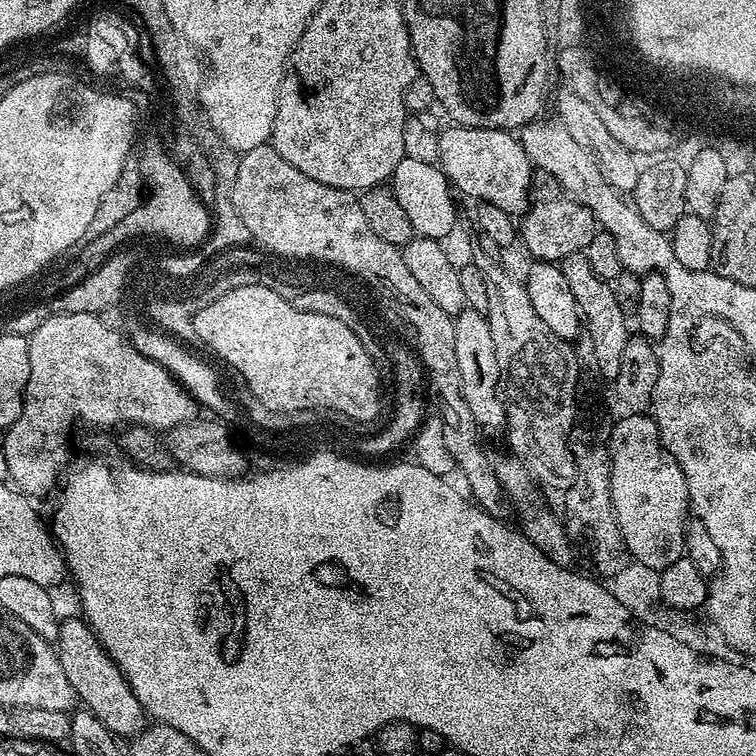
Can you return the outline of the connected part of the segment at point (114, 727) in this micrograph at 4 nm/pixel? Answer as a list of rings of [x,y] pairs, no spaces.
[[[83,618],[77,620],[60,620],[60,635],[58,637],[58,651],[62,670],[66,670],[66,678],[70,678],[70,686],[74,686],[77,701],[87,711],[92,712],[117,738],[135,738],[146,727],[146,713],[130,682],[122,674],[122,670],[110,658],[103,644],[96,636],[96,631]]]

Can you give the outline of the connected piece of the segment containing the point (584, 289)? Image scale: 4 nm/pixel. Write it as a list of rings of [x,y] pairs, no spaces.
[[[583,252],[570,254],[565,260],[559,261],[559,266],[562,274],[566,274],[566,283],[570,285],[570,290],[574,294],[574,302],[578,302],[583,323],[593,339],[601,373],[605,377],[615,378],[630,329],[628,329],[629,321],[618,308],[612,285],[609,281],[598,278],[598,274],[594,274],[594,269],[590,267],[590,262],[586,262]]]

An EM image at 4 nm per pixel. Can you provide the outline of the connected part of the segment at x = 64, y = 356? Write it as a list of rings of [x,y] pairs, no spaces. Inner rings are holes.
[[[58,314],[46,318],[46,322],[42,322],[42,326],[38,326],[38,330],[34,330],[31,336],[27,337],[28,349],[30,350],[30,378],[34,382],[39,380],[50,380],[54,382],[56,393],[65,391],[74,391],[74,393],[82,396],[93,395],[102,402],[110,403],[116,407],[116,412],[124,420],[129,420],[127,423],[132,426],[139,426],[141,428],[151,428],[153,430],[167,430],[174,427],[175,424],[184,424],[186,421],[193,419],[197,415],[196,408],[198,409],[197,401],[194,399],[191,392],[176,379],[175,376],[164,369],[158,362],[154,362],[150,358],[146,358],[132,345],[131,339],[123,331],[115,332],[108,330],[102,323],[99,322],[98,316],[91,316],[90,314]]]

